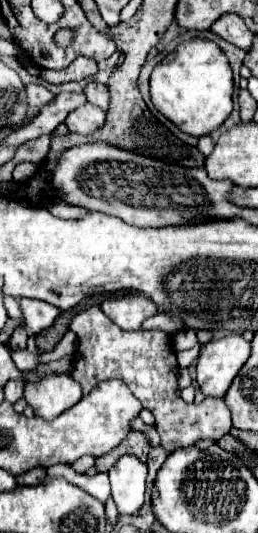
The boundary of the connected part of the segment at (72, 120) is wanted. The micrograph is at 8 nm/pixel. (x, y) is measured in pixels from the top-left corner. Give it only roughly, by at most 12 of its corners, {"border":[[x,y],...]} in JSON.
{"border":[[93,104],[73,110],[65,124],[69,132],[89,136],[107,114]]}

